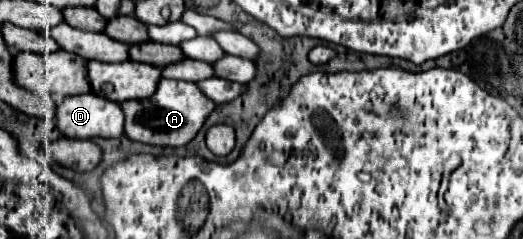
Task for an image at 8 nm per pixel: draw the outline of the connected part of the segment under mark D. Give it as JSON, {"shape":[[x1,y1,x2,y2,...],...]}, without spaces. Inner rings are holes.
{"shape":[[97,94,63,98,57,106,55,120,67,138,117,138,123,134,121,106]]}

